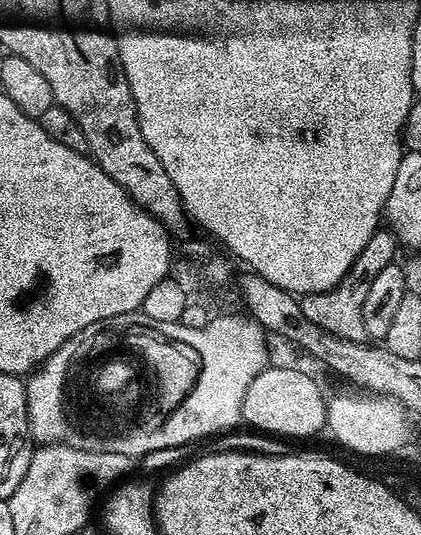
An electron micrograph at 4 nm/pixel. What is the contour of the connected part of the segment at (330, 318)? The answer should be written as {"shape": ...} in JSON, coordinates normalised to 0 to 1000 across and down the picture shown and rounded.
{"shape":[[[898,426],[895,434],[881,439],[872,462],[862,462],[857,475],[843,484],[843,492],[834,492],[824,514],[805,521],[793,540],[758,548],[727,548],[713,557],[720,589],[729,589],[739,604],[772,615],[774,622],[850,641],[865,639],[869,626],[862,611],[862,559],[872,559],[891,514],[900,514],[910,499],[936,493],[933,471],[941,465],[948,465],[945,445],[922,426]]]}

